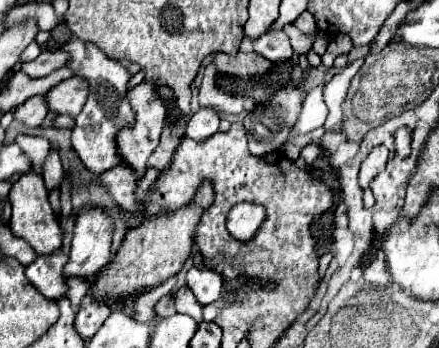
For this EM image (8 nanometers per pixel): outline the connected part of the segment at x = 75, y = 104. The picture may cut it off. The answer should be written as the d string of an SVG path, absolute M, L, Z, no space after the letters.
M71 77L51 87L45 93L45 103L47 103L47 109L53 113L77 117L83 109L85 97L87 97L87 85L81 79Z

